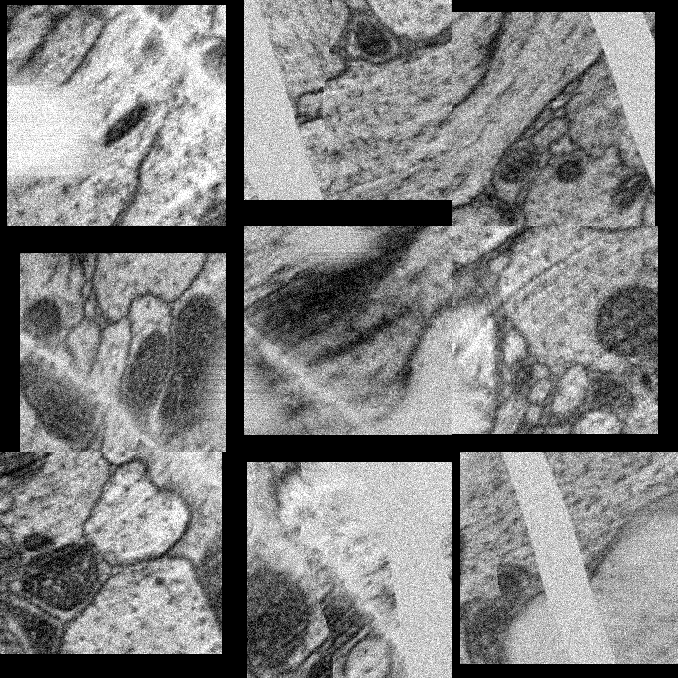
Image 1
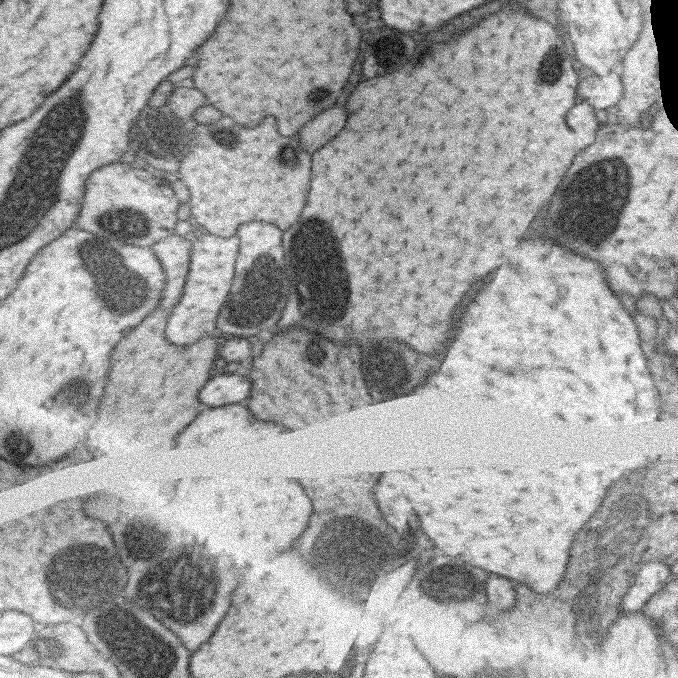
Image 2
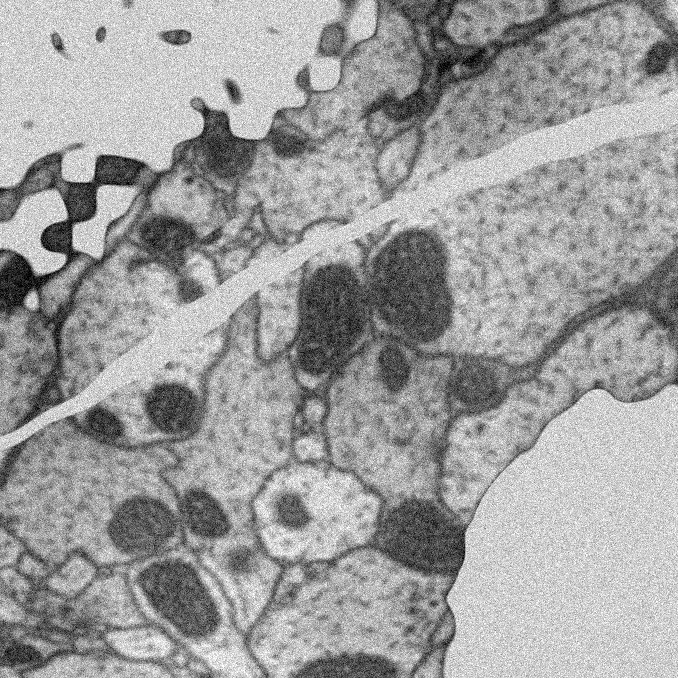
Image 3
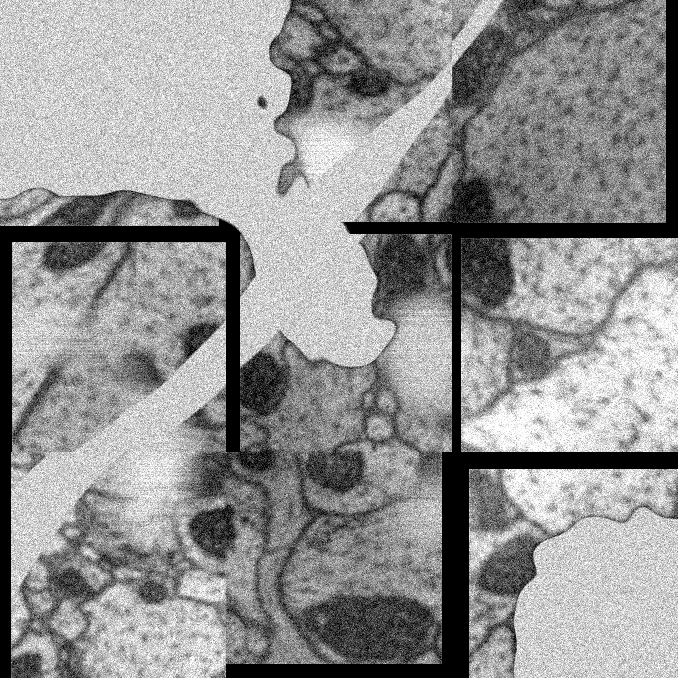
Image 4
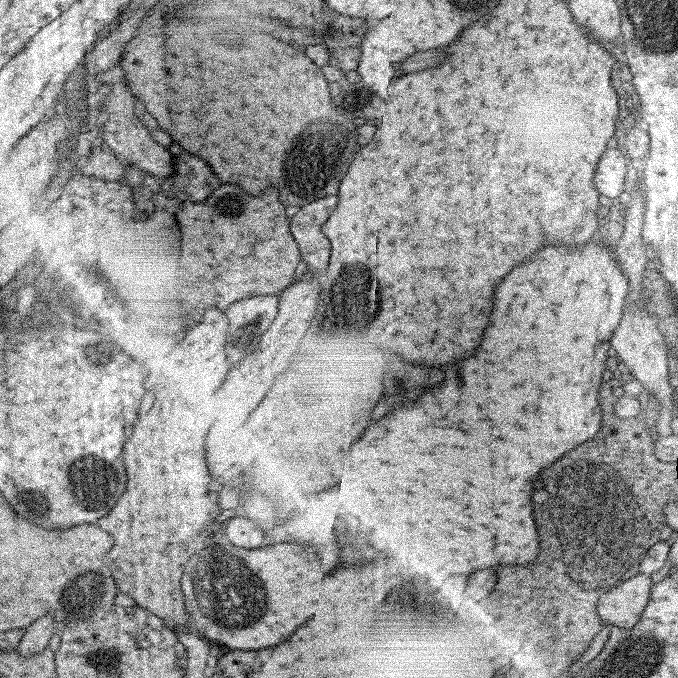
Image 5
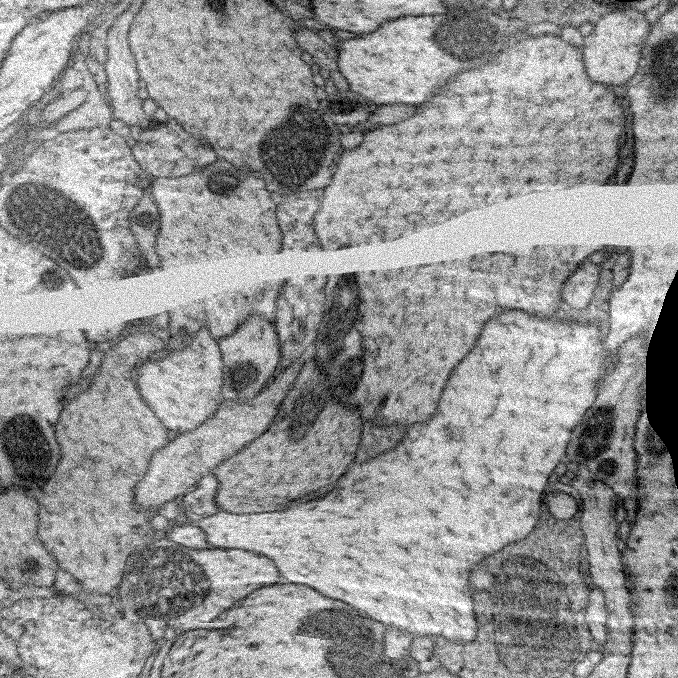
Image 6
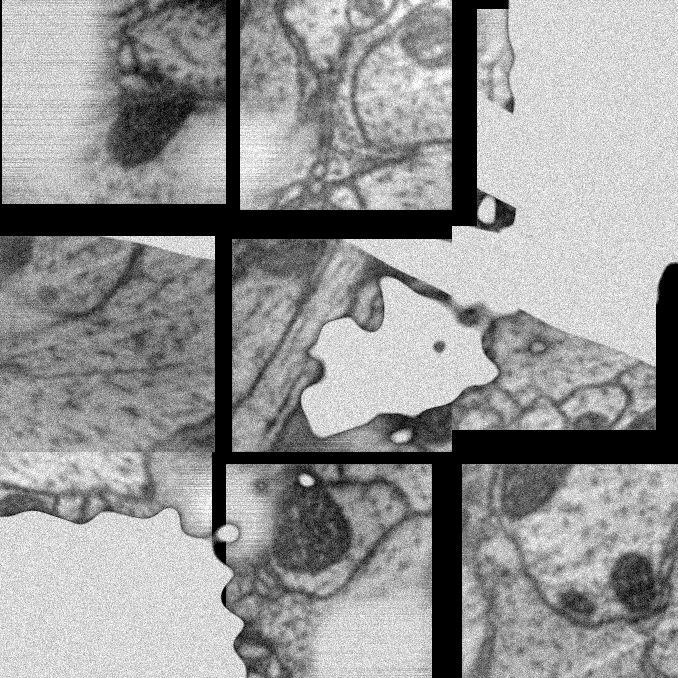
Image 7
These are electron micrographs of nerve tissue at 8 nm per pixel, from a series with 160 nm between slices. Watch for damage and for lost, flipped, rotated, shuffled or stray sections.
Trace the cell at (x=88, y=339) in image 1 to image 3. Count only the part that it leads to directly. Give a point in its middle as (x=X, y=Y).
(x=250, y=433)

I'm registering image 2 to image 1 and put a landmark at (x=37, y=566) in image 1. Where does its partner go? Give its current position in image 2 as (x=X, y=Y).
(x=153, y=583)

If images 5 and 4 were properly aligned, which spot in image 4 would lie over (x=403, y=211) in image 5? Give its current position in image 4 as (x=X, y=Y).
(x=529, y=151)

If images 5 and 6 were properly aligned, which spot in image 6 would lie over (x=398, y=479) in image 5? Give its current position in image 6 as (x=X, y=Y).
(x=356, y=543)

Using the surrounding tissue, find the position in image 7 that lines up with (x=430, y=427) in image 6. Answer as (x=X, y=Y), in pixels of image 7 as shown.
(x=94, y=332)

